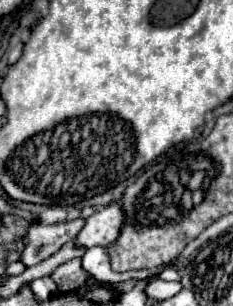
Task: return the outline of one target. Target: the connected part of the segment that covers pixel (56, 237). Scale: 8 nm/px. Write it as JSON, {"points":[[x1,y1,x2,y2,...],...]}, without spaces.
{"points":[[74,218,68,222,56,224,34,224,30,226,26,238,30,240,28,246,22,250,22,262,26,266,36,266,42,260,56,254,64,244,74,242,74,238,84,228,84,218]]}

